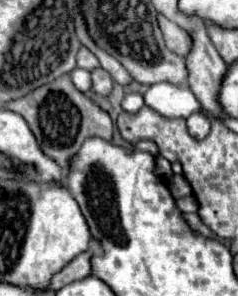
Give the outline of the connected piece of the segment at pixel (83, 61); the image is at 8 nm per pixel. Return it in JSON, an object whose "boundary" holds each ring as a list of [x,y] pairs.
{"boundary":[[[81,46],[79,52],[77,52],[77,66],[85,68],[85,70],[95,70],[99,66],[99,60],[97,60],[97,56],[89,48]]]}

